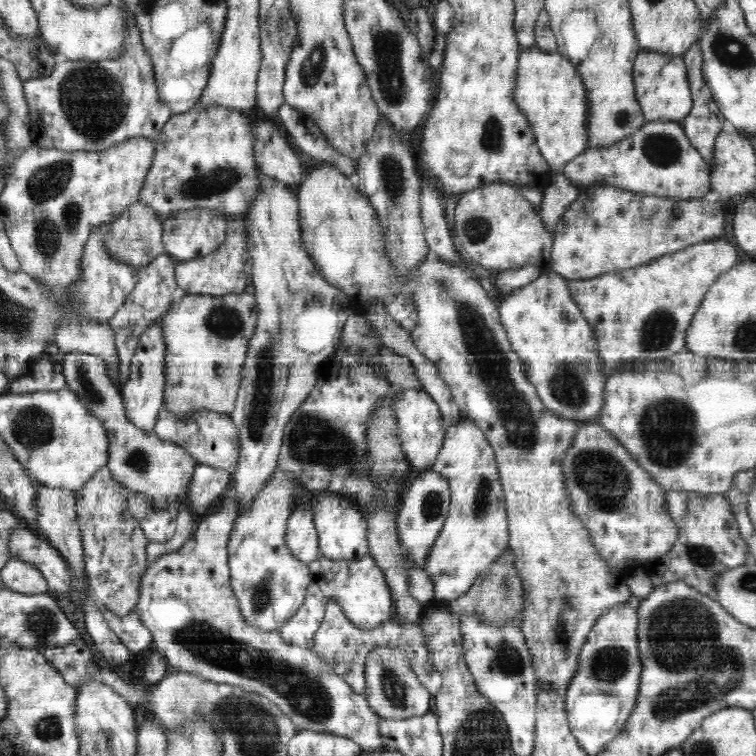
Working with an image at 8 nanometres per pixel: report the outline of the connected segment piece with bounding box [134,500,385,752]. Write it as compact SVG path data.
M224 500L222 504L222 510L202 518L200 526L194 528L193 535L190 536L182 548L176 550L176 552L170 552L170 554L164 554L160 556L158 560L154 562L148 562L146 564L146 572L142 574L140 578L140 594L138 594L138 602L134 609L138 611L142 623L150 629L152 633L153 647L156 647L158 651L162 652L167 664L171 671L189 672L192 675L200 678L202 681L211 681L216 683L231 684L231 686L242 688L247 692L254 692L258 695L264 696L267 700L270 700L276 707L278 707L290 721L296 726L297 730L308 730L313 732L326 732L333 733L336 736L344 736L356 741L360 745L360 749L366 752L374 752L385 749L383 746L382 738L380 735L380 720L379 716L370 708L367 702L365 694L357 694L353 692L353 689L346 683L338 674L334 673L332 666L325 662L316 651L313 649L306 649L298 647L296 645L288 644L278 629L273 631L264 631L262 628L252 627L244 621L242 617L242 611L240 611L240 605L238 605L238 599L234 595L234 589L230 586L230 571L229 571L229 558L228 558L228 540L230 532L232 530L233 522L238 518L237 513L239 508L236 508L236 504L232 500Z

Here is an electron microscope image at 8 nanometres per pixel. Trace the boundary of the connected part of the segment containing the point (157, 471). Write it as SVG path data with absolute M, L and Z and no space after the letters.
M86 352L64 353L62 373L66 384L78 395L84 407L104 423L110 434L107 467L113 479L129 491L141 492L151 499L154 508L168 508L178 496L186 492L194 468L199 463L174 441L163 441L155 431L150 434L136 427L128 417L121 392L108 376L105 360Z

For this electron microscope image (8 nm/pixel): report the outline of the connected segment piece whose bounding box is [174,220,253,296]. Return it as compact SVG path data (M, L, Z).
M227 220L226 238L220 248L204 258L178 262L174 268L174 281L179 294L218 296L248 290L246 278L250 278L252 273L246 226L243 220Z

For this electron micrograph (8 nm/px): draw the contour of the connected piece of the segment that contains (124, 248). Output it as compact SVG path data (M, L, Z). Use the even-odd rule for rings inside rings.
M142 202L128 206L122 214L112 221L112 226L107 230L106 249L114 260L133 266L136 270L146 268L150 262L159 255L166 253L163 242L162 220Z

